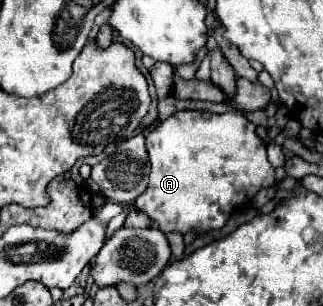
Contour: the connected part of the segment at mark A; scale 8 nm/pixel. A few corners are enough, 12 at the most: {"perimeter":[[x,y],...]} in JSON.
{"perimeter":[[243,113],[145,133],[135,199],[163,233],[221,229],[275,183]]}

